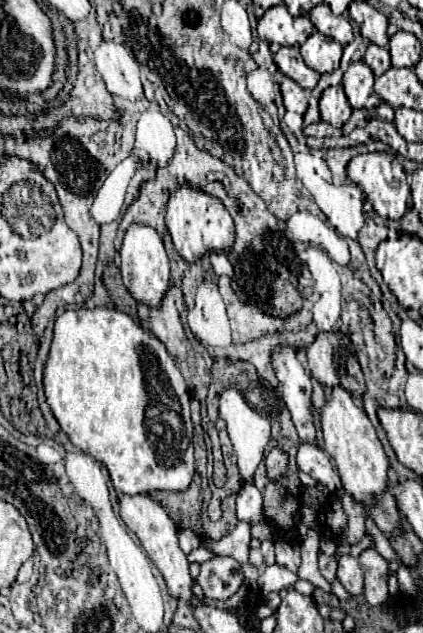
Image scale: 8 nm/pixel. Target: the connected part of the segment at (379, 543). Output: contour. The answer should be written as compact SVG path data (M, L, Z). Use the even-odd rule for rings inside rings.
M370 517L366 519L366 531L374 537L374 547L376 547L376 551L378 551L378 553L386 553L386 559L388 559L388 561L396 561L396 563L400 561L400 559L398 559L398 555L394 553L394 549L390 547L390 543L388 543L386 535L376 527L376 523L374 523Z

